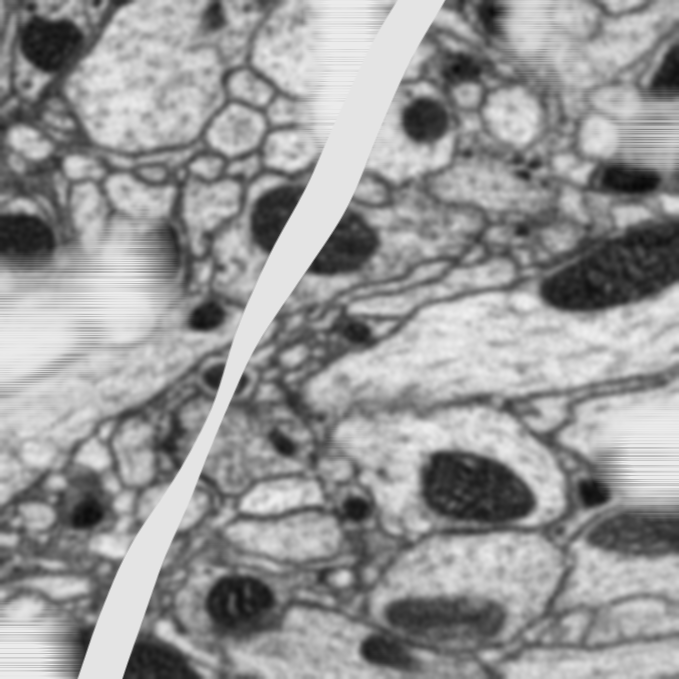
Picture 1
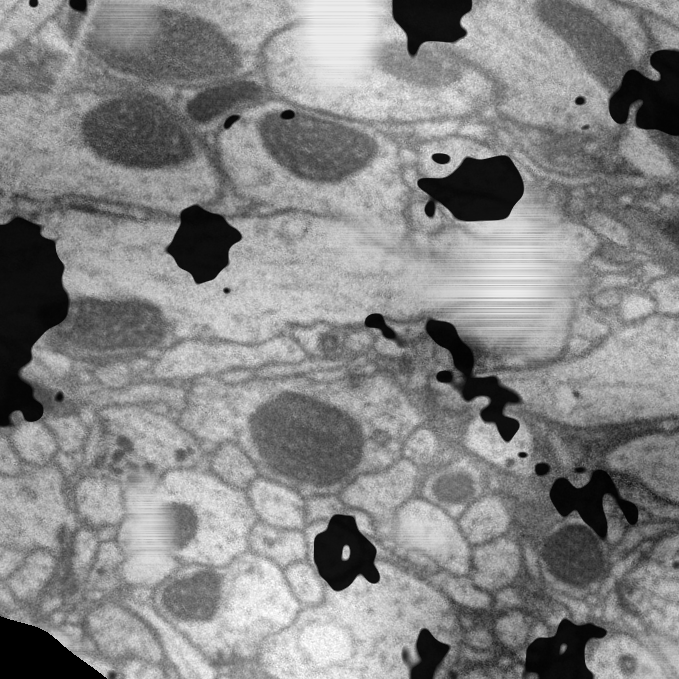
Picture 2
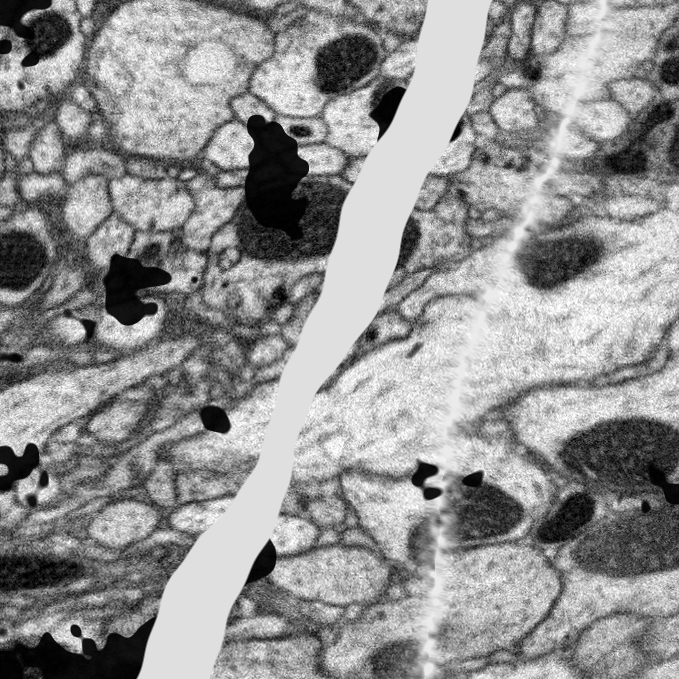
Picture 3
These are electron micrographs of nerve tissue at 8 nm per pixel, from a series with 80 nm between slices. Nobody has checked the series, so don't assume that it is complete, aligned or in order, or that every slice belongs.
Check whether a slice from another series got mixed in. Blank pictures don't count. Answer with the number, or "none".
none

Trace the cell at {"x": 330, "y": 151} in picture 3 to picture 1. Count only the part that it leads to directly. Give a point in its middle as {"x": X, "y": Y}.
{"x": 292, "y": 151}

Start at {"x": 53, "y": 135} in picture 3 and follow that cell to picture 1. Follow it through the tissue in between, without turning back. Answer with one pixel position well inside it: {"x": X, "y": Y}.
{"x": 28, "y": 141}

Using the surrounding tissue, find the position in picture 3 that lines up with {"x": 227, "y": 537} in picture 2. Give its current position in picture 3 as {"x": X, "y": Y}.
{"x": 338, "y": 120}

